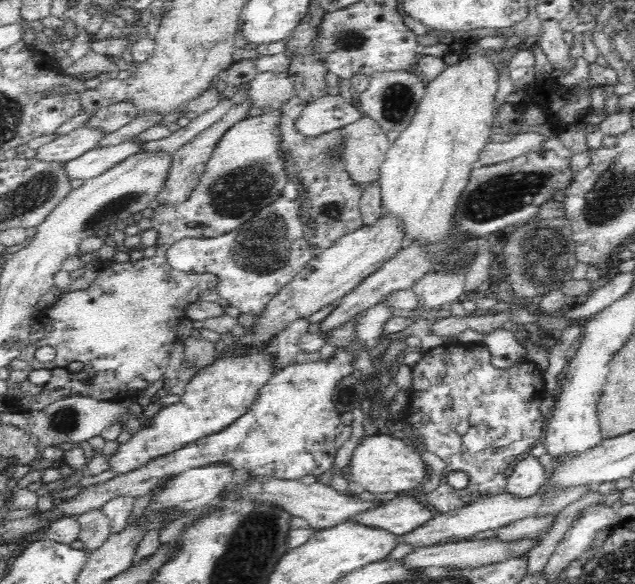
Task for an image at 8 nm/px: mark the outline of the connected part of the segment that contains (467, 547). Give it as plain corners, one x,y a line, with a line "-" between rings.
491,538
446,541
426,547
418,547
404,557
410,567
425,568
444,566
457,568
480,567
490,562
503,560
510,555
520,555
528,548
532,549
536,543
524,539
522,542
508,545
495,542

